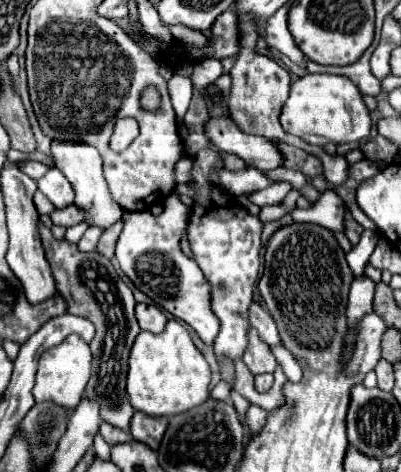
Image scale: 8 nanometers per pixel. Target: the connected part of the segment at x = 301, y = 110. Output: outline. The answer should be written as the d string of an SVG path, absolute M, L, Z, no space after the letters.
M307 74L293 82L291 94L281 112L281 126L289 132L299 136L301 140L317 146L333 144L351 144L361 142L371 132L371 116L363 102L363 96L351 80L345 76L333 74Z

